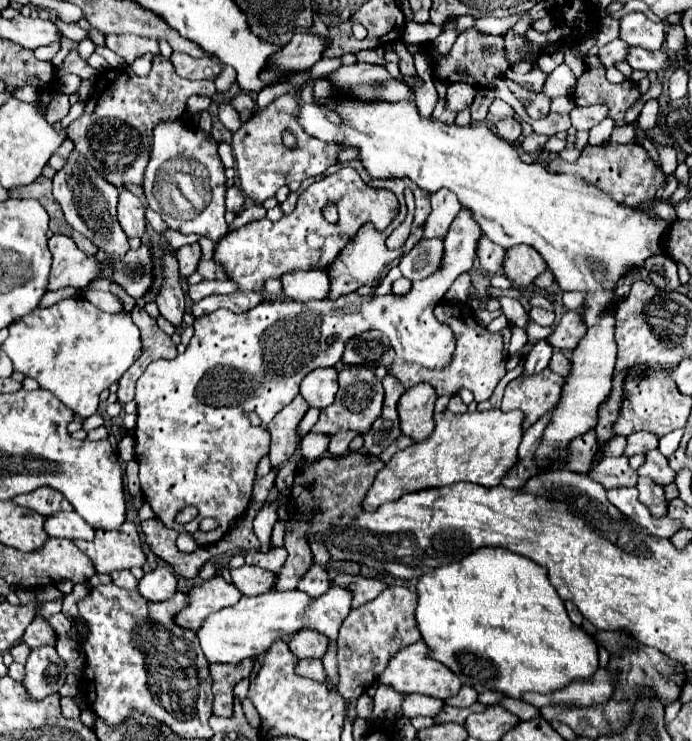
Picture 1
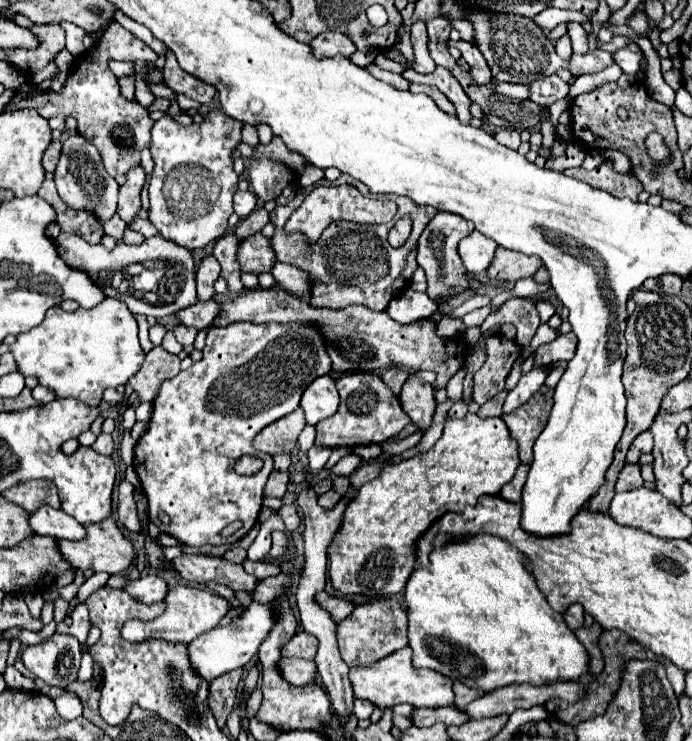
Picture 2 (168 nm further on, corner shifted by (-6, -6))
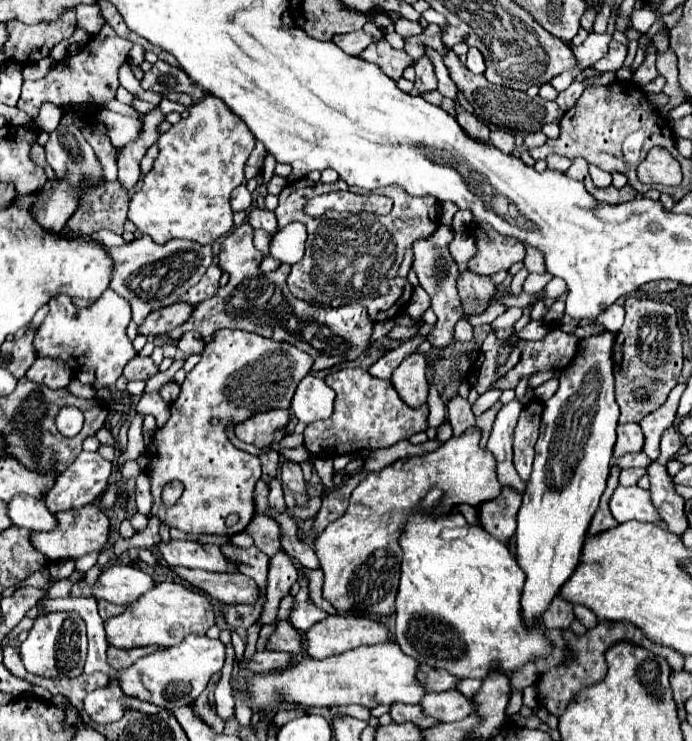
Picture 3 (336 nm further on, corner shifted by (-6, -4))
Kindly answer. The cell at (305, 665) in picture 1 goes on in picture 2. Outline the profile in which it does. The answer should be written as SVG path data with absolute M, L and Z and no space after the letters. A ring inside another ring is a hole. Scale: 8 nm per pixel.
M282 658L278 662L278 670L282 674L282 678L294 686L306 686L310 682L314 682L314 662L310 660L302 660L302 658Z

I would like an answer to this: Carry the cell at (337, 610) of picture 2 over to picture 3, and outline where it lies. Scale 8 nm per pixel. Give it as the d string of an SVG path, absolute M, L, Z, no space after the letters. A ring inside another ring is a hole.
M304 584L300 588L300 592L296 594L296 602L294 602L294 608L292 608L292 614L290 614L290 622L296 630L302 630L302 634L308 630L308 626L314 626L316 620L322 620L322 618L328 618L330 614L320 610L314 602L310 602L310 596L308 596L308 586Z

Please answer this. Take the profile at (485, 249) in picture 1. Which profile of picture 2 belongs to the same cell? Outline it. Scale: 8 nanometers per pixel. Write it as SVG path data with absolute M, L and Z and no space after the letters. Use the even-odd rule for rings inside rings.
M474 230L458 244L458 254L470 274L480 274L490 266L496 246L498 244L494 244L494 240L482 236L478 230Z

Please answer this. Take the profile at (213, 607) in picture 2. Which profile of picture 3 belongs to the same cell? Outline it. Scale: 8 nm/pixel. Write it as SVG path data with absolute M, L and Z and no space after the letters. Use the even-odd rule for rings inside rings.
M162 582L154 590L140 596L130 604L124 614L104 622L108 644L116 648L134 648L134 646L176 646L188 634L206 634L214 624L214 604L200 590L188 588L184 584Z

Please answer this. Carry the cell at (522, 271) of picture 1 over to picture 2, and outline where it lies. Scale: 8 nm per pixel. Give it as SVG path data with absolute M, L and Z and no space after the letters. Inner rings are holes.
M496 248L494 260L488 266L486 274L490 280L496 282L506 282L506 284L514 284L520 278L528 278L534 276L534 272L542 266L542 260L538 260L538 256L526 256L522 252L512 252L506 248Z

